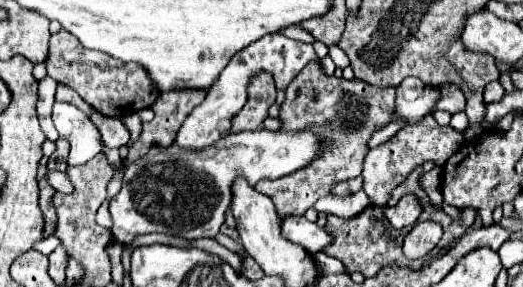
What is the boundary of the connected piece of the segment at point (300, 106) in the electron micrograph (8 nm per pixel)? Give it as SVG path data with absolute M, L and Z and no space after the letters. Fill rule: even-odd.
M310 61L302 73L286 87L286 99L280 107L280 129L302 131L312 129L316 137L326 141L326 149L322 149L322 157L306 165L306 169L298 169L298 173L290 173L280 179L258 181L256 189L268 195L280 217L286 215L304 215L320 197L330 195L330 189L346 179L354 179L362 173L362 163L366 153L370 151L368 141L374 131L386 127L394 117L394 87L378 89L366 85L358 79L330 77L322 71L318 61Z

